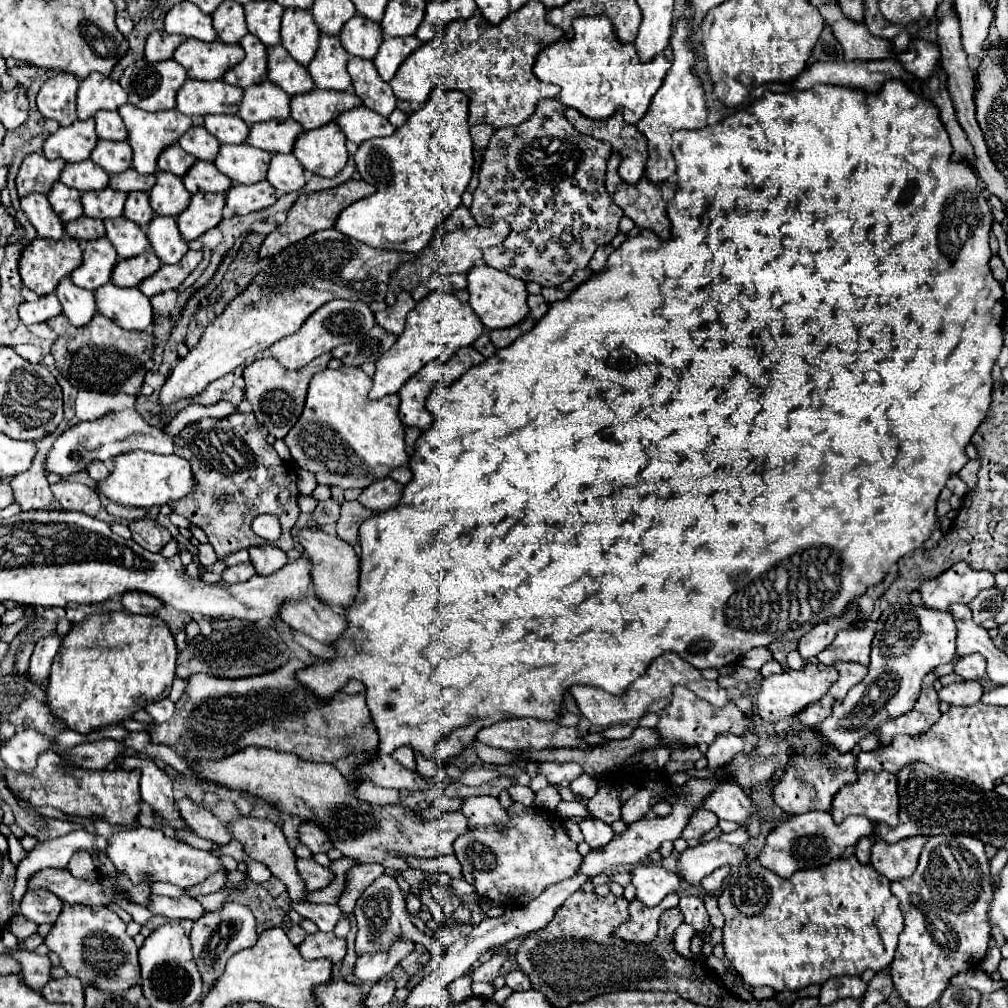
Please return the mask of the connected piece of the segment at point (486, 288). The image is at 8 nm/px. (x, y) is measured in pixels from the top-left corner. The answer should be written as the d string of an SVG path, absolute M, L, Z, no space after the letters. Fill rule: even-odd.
M489 265L473 267L467 273L467 291L469 291L471 309L483 321L483 325L489 327L489 329L511 327L515 323L523 321L529 313L529 307L527 307L527 295L529 293L525 289L525 283L507 275L507 273L503 273L503 271L493 269Z

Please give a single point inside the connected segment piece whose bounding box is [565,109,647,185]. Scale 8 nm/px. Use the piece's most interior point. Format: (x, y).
(625, 138)

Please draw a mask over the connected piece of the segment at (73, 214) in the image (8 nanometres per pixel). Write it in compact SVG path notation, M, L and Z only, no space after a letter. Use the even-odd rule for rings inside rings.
M57 181L51 191L47 193L47 199L53 207L53 211L63 219L63 223L77 219L83 215L83 205L81 205L81 193L73 187L67 187L65 183Z

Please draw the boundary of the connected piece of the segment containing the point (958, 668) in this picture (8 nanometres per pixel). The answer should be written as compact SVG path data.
M979 653L965 655L955 663L955 673L965 681L971 681L971 679L977 681L985 675L985 659Z

